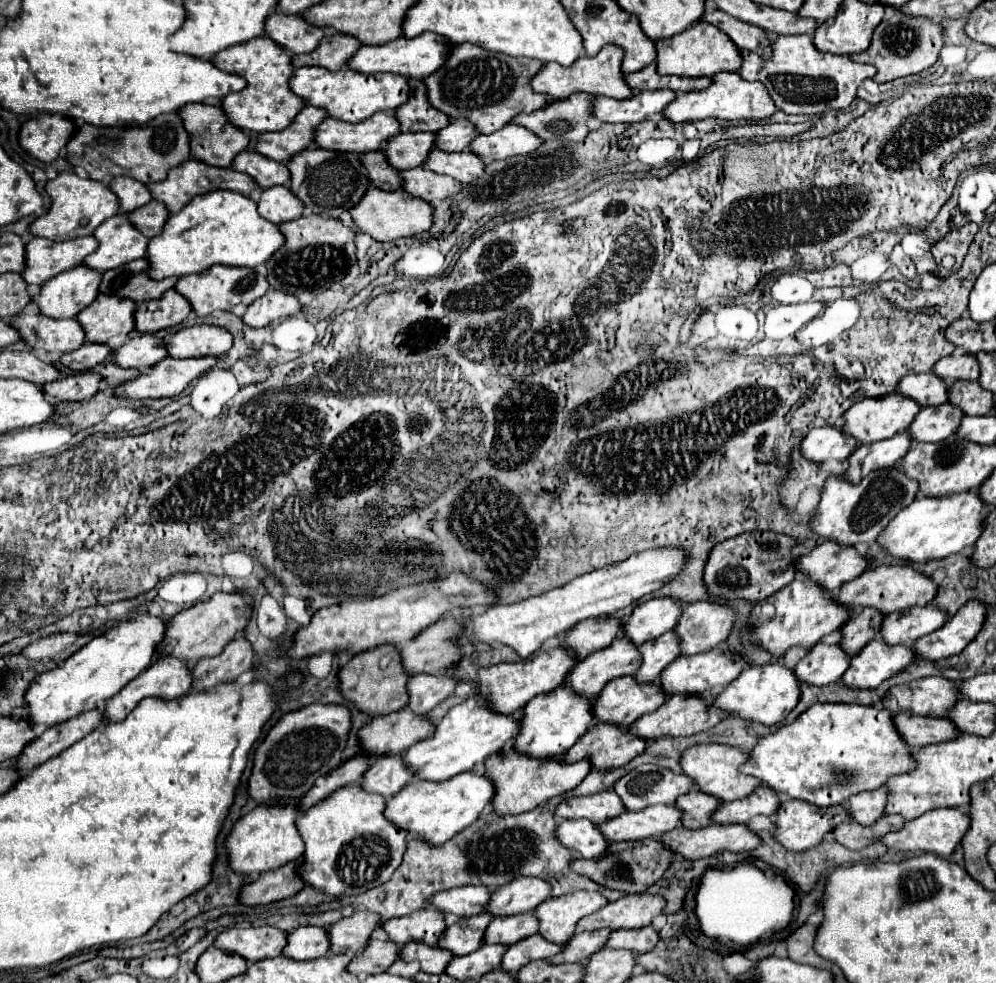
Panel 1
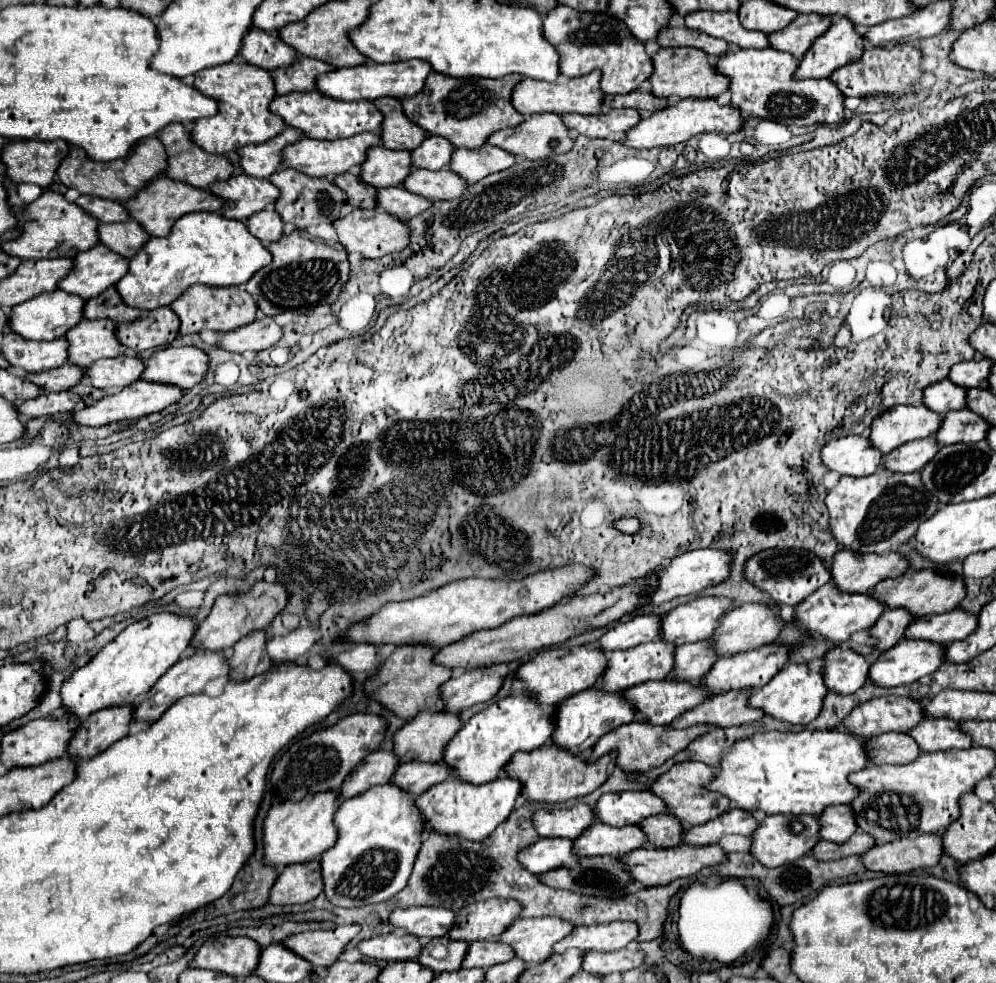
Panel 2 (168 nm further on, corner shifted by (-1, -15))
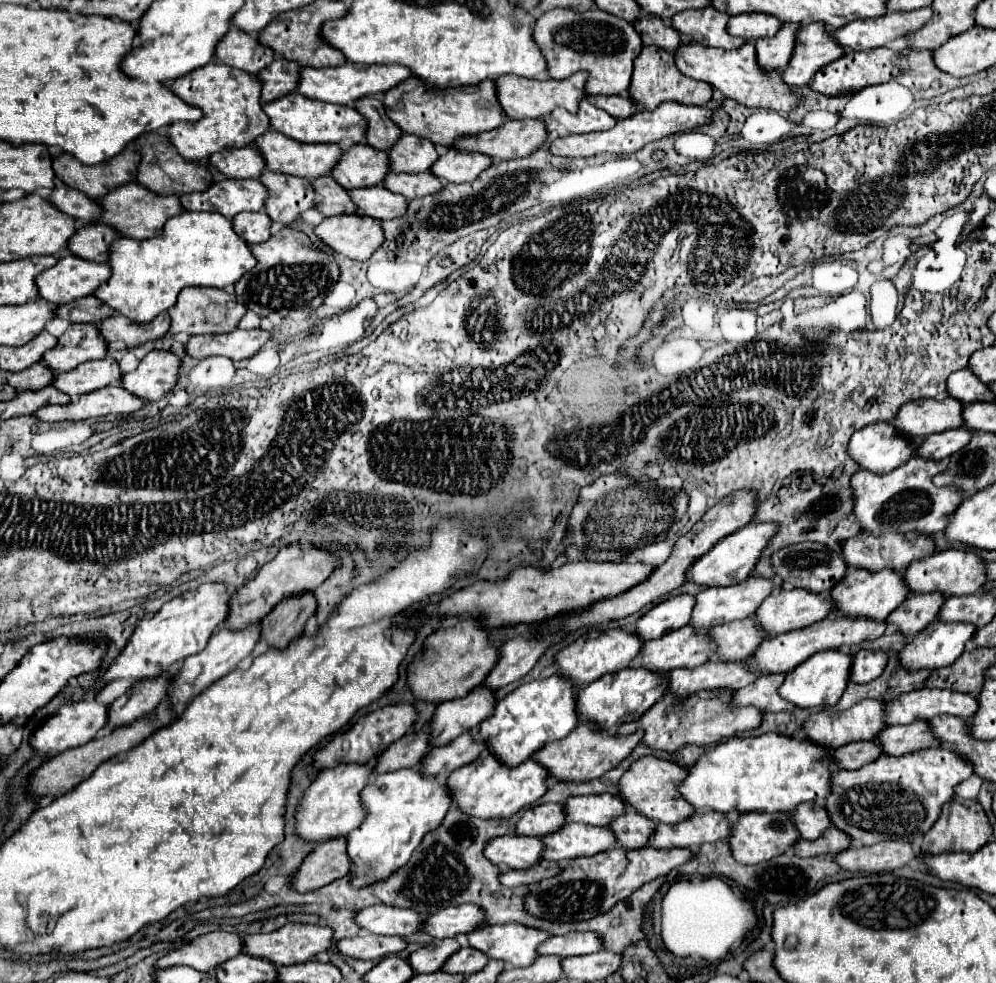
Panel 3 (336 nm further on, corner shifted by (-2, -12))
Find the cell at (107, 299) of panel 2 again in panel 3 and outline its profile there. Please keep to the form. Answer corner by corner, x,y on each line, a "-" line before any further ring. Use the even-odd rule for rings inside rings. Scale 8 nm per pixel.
87,295
87,297
81,297
77,301
59,305
55,309
55,317
67,319
69,323
93,323
93,325
97,325
99,321
103,321
111,315
113,315
111,309
107,309
107,305
103,305
93,295

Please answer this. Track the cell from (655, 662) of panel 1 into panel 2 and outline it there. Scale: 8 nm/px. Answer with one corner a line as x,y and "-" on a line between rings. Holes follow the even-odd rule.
702,640
702,642
694,642
694,644
682,644
676,646
674,650
674,668
672,668
672,680
682,682
682,680
698,680
702,674
706,674
712,668
714,658
718,656
710,656
712,644
710,640

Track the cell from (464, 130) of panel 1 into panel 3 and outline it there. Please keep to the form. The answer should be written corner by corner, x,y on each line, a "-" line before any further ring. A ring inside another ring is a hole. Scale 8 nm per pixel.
403,133
389,149
389,169
393,173
423,173
437,157
437,149
431,141

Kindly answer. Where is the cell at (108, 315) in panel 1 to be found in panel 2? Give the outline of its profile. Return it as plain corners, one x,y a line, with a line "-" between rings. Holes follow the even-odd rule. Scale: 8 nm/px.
84,318
78,328
72,328
66,334
66,340
70,342
68,360
80,368
88,368
100,358
114,358
122,350
122,344
116,336
116,324
106,318

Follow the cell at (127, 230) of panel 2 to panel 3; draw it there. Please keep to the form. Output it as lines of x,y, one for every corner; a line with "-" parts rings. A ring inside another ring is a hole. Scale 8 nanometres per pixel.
85,225
75,231
75,235
67,241
67,251
75,257
95,263
107,263
107,249
111,241
115,241
119,233
115,233
107,225

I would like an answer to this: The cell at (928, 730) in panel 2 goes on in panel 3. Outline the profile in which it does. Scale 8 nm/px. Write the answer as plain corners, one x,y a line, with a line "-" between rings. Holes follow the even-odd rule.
913,721
909,725
891,725
879,731
873,741
881,747
885,755
907,755
919,749
927,749
937,741
931,741
931,733
927,733
927,721

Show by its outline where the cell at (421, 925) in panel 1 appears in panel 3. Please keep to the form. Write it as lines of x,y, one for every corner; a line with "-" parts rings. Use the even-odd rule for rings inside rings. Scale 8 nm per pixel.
361,933
351,939
339,939
337,949
345,957
367,961
367,959
381,959
399,953
401,949
405,949
405,941
399,937

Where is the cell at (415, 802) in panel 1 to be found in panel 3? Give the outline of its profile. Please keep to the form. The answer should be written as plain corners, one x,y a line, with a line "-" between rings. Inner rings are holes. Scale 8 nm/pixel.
489,751
477,757
473,763
463,765
461,769
453,771
447,777
447,785
453,791
453,801
463,809
467,815
475,815
481,819
493,819
493,817
511,817
521,807
531,805
547,791
547,777
549,771
543,769
541,763
527,759
523,765
507,767
501,765
499,759

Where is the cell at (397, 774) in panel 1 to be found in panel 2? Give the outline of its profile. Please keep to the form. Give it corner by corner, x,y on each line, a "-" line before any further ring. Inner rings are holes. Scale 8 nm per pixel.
404,762
396,768
392,776
392,784
402,790
406,790
412,796
420,796
428,788
432,788
438,782
444,782
450,778
450,772
442,768
442,762
426,764
426,762

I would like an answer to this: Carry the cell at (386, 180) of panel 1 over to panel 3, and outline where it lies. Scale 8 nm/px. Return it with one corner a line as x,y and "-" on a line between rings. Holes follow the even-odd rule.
329,175
315,179
313,189
317,193
315,209
325,217
357,211
355,205
351,205
351,197
347,197
347,191
341,185
335,185
335,181
331,181

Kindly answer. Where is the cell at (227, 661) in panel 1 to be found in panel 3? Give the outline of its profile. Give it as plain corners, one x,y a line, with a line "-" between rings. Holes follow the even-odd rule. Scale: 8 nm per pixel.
311,591
285,597
261,623
261,637
267,637
267,643
271,647
287,647
289,641
299,637
303,633
303,625
315,615
317,611
317,599

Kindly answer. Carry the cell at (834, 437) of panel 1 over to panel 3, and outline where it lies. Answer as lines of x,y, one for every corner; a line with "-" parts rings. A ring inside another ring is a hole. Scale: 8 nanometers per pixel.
871,423
853,433
849,441
851,457
867,471
887,473
903,465
917,453
917,443
895,429
893,423

